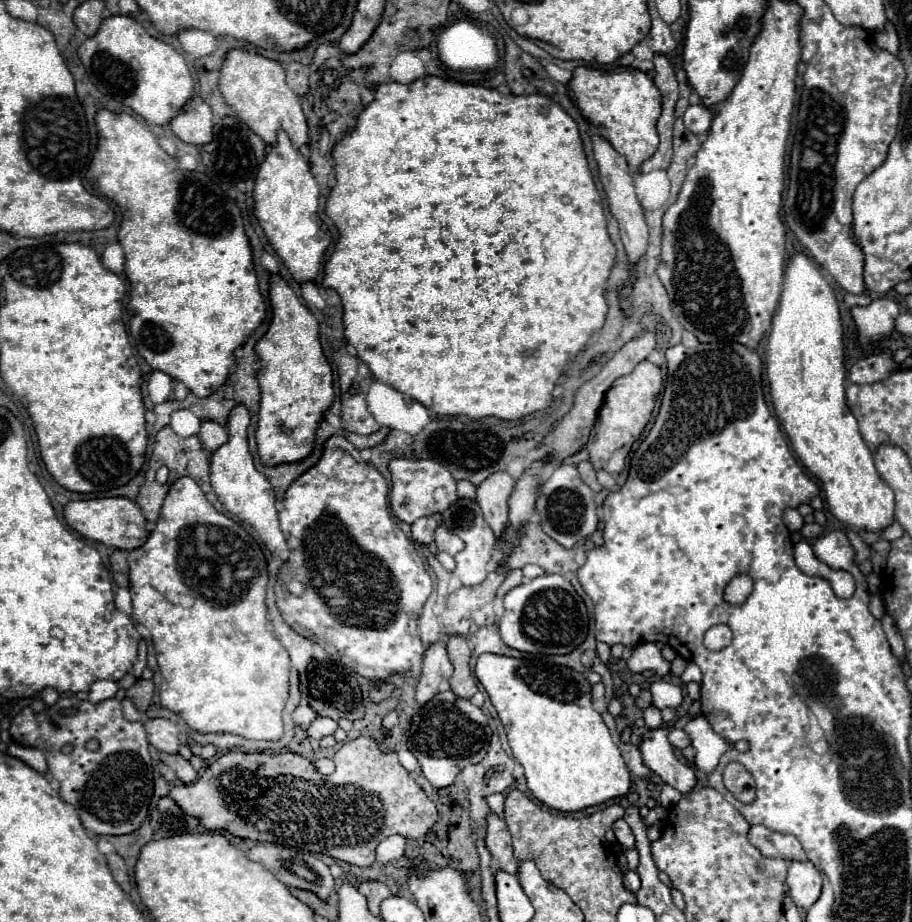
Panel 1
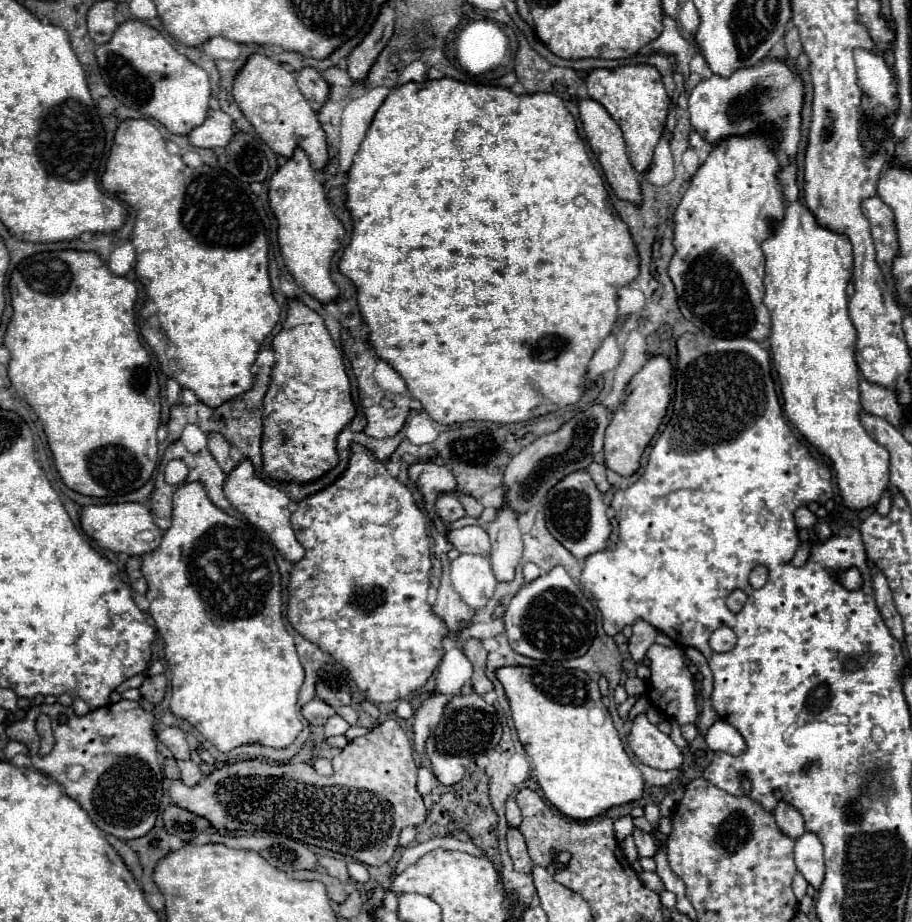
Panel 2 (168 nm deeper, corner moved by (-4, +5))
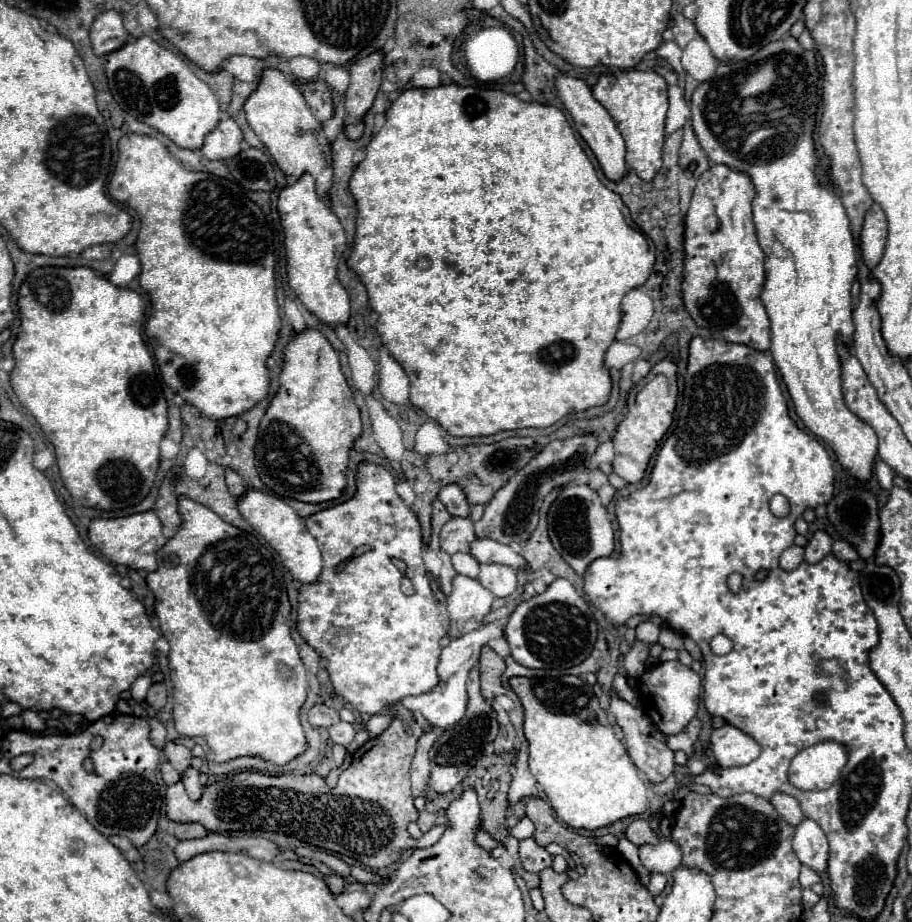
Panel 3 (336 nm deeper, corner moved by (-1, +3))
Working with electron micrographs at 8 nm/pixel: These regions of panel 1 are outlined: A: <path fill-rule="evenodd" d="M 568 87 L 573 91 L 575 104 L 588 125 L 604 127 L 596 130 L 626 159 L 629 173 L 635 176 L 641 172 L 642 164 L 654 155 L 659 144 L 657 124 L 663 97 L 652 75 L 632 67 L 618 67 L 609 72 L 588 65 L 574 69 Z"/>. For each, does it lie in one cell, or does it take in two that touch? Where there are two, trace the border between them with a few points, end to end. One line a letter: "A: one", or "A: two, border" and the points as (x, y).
A: one

